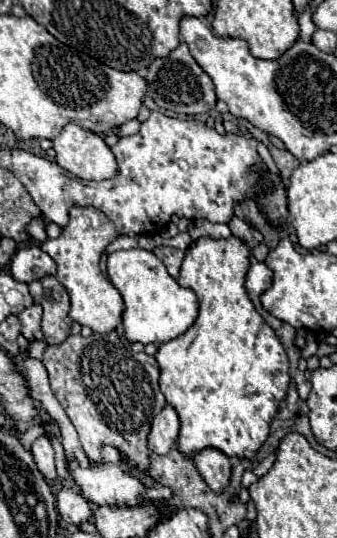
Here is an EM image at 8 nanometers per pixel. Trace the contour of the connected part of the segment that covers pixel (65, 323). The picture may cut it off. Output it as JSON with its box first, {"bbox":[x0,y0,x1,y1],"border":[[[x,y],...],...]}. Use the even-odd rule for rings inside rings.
{"bbox":[30,277,70,343],"border":[[[42,277],[30,283],[34,303],[42,305],[42,333],[46,343],[62,343],[70,335],[70,299],[56,277]]]}

